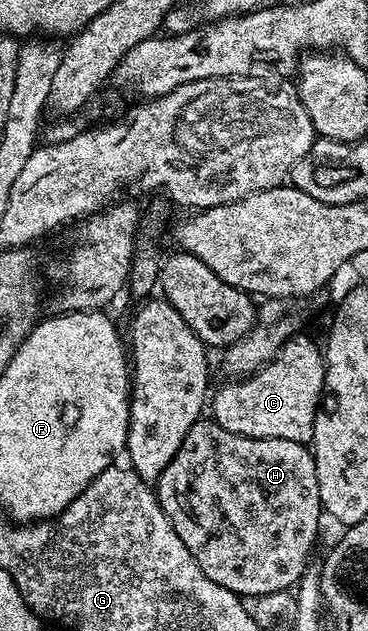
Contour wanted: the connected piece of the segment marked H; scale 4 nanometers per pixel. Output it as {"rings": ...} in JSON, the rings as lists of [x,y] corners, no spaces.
{"rings":[[[200,420],[189,428],[177,456],[157,483],[157,497],[173,524],[181,544],[197,560],[201,572],[221,588],[240,596],[290,591],[304,574],[319,534],[319,514],[324,513],[317,488],[314,453],[293,440],[265,440],[237,436],[213,420]]]}

